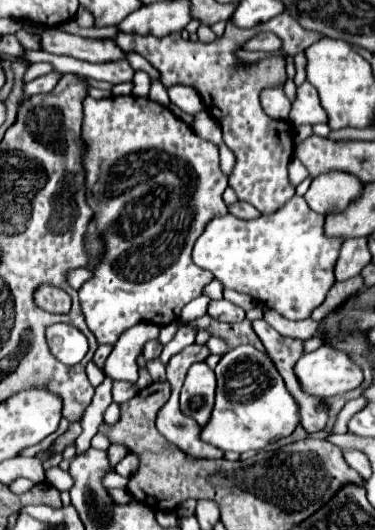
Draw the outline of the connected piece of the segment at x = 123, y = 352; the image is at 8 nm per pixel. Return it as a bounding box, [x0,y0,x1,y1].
[105,323,159,381]

